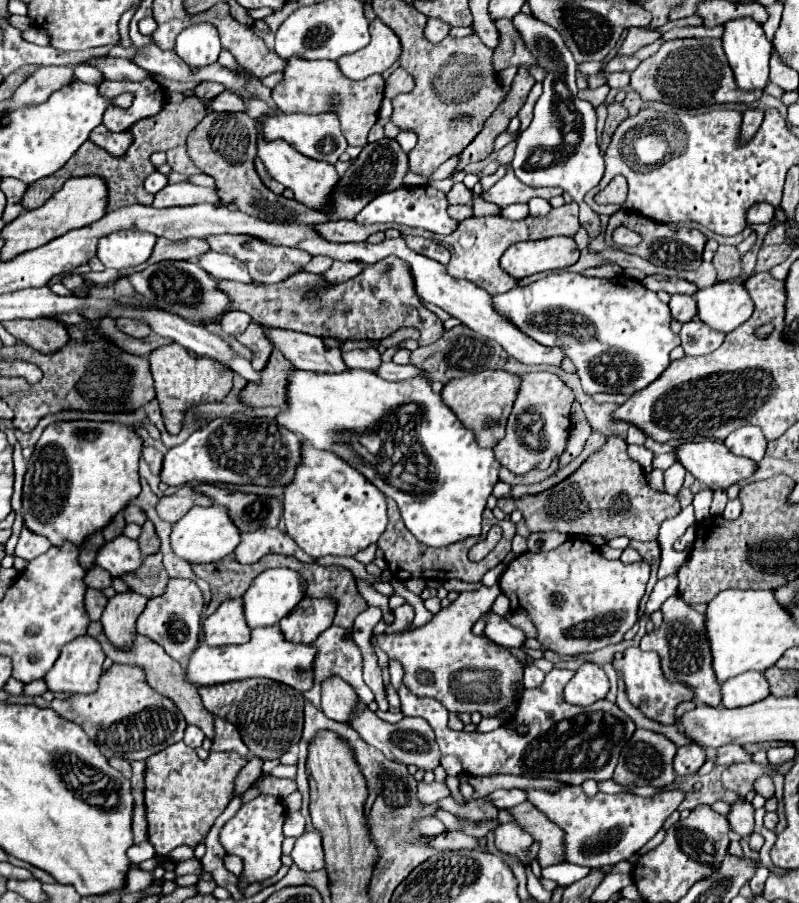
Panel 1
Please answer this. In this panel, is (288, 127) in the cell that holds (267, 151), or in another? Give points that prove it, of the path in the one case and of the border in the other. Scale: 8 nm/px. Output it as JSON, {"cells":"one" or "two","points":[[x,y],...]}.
{"cells":"two","points":[[269,117],[264,122],[264,138],[267,138],[269,141],[285,140],[294,150],[301,152],[304,156],[334,165]]}

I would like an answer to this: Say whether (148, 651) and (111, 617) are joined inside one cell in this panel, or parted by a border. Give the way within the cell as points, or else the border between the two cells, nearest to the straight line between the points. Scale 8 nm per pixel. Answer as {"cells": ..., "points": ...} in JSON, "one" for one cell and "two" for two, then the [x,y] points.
{"cells":"two","points":[[100,621],[106,636],[110,639],[110,642],[114,643],[114,646],[129,648],[136,633]]}

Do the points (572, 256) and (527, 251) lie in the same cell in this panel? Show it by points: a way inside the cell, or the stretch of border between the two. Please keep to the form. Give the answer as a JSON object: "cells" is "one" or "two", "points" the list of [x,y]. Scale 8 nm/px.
{"cells":"one","points":[[549,256]]}

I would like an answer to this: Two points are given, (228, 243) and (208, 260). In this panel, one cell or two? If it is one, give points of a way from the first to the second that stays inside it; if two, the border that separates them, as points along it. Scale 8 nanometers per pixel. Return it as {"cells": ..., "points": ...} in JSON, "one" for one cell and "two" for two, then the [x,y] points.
{"cells":"two","points":[[210,249],[215,250],[216,252],[229,254],[230,256],[233,256],[234,258],[241,260],[245,265],[247,265],[250,278],[253,281]]}

